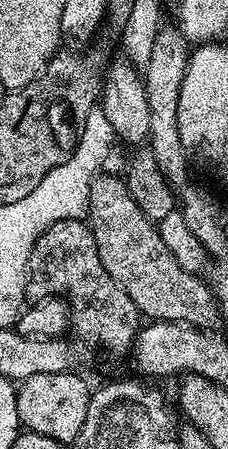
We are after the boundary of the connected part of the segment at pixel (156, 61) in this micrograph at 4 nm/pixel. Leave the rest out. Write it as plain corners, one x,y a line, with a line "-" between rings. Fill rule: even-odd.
173,27
173,29
160,28
155,37
152,53
149,55
145,66
145,76
143,77
143,85
147,89
149,111
151,112
149,151
154,154
157,167
163,172
168,183
175,191
182,191
189,185
189,181
187,181
189,154
181,143
177,103
181,95
181,83
187,74
187,65
191,61
192,52
192,42
179,27

